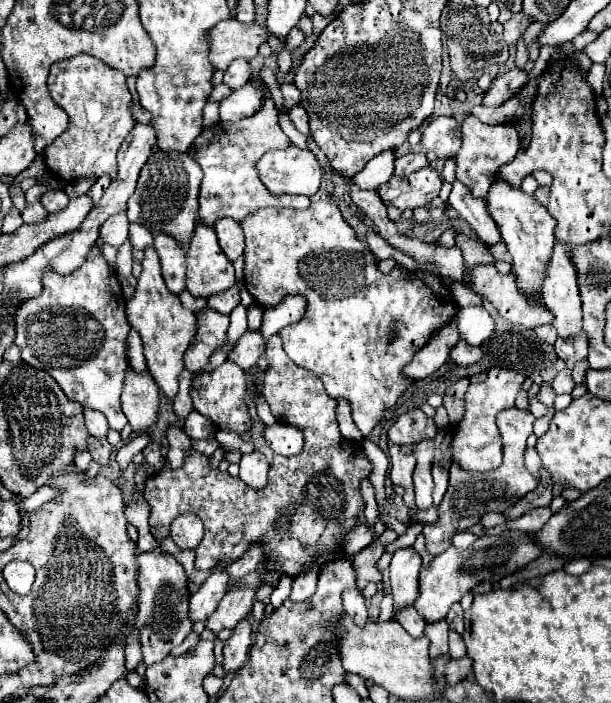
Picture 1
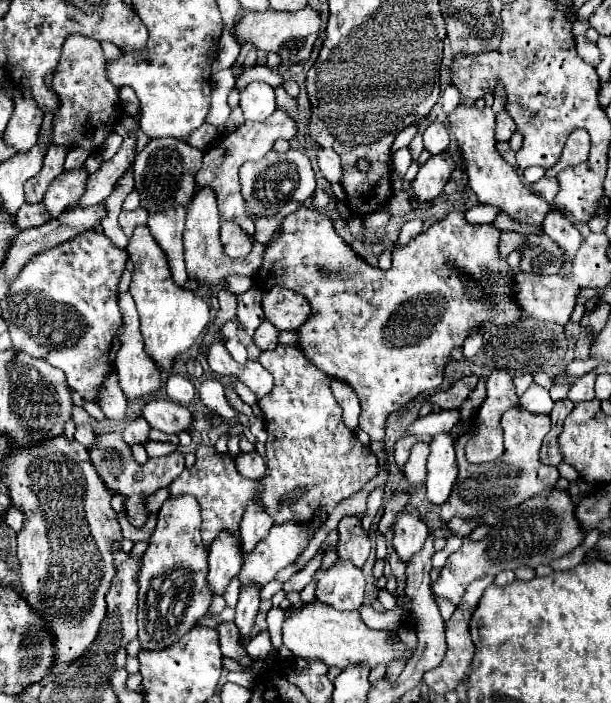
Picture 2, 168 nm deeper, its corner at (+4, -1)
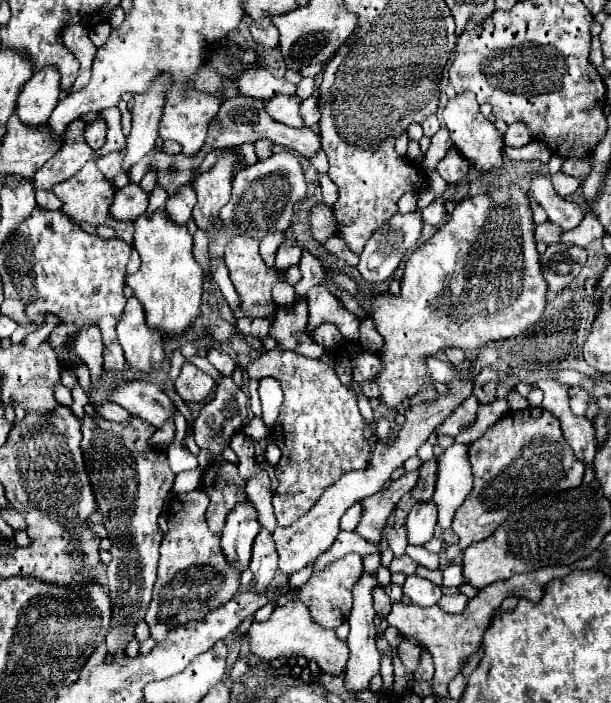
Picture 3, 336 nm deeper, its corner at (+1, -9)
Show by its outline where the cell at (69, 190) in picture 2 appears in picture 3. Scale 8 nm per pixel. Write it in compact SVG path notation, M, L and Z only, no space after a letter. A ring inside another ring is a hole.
M93 161L85 163L83 169L69 177L67 181L63 181L61 185L55 185L51 189L61 201L63 201L63 207L61 207L61 213L65 213L75 225L81 225L81 223L91 223L91 225L109 225L117 231L117 235L125 241L133 241L133 223L117 223L109 217L109 201L113 199L113 185L103 177L103 173L95 167Z

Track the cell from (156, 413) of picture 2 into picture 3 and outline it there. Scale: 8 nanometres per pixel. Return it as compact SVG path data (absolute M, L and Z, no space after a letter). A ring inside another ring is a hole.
M145 381L123 383L111 395L111 401L157 429L161 429L165 421L175 417L173 401L159 387Z

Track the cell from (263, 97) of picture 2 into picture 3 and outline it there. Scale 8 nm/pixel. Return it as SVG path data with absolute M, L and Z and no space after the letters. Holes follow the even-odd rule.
M273 97L273 99L263 99L265 113L285 125L291 127L303 127L301 125L301 115L299 115L299 97Z

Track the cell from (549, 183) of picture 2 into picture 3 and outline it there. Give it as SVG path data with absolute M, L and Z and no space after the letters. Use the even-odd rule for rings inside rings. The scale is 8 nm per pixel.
M559 171L557 175L553 175L551 181L553 181L555 191L557 191L561 197L569 197L569 195L573 195L573 193L579 189L579 181L577 181L575 177L569 177L569 175L561 173L561 171Z

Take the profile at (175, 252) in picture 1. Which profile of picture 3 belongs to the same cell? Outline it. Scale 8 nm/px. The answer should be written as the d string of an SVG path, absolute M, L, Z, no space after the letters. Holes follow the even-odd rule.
M191 185L181 189L181 193L177 193L177 197L167 199L165 213L167 213L169 221L173 221L175 225L185 225L191 219L191 209L195 207L195 201L197 199L195 199Z

